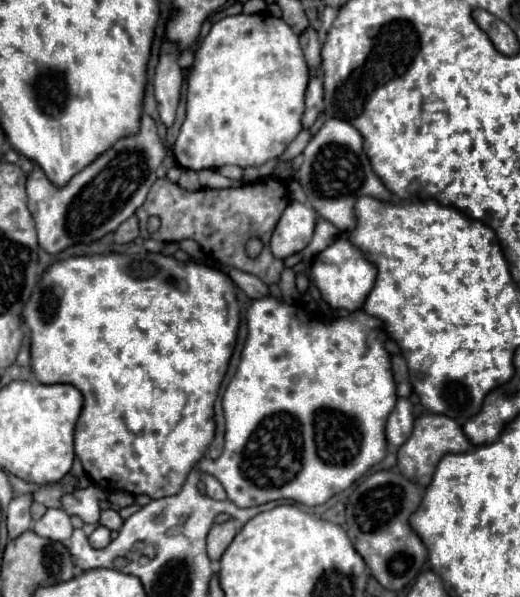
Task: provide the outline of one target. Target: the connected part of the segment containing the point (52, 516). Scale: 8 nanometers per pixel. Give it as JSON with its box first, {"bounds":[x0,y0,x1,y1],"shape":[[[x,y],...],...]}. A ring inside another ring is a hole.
{"bounds":[32,509,72,541],"shape":[[[48,509],[44,517],[40,517],[34,525],[32,531],[40,537],[54,539],[54,541],[66,541],[72,535],[72,523],[70,515],[64,509]]]}

